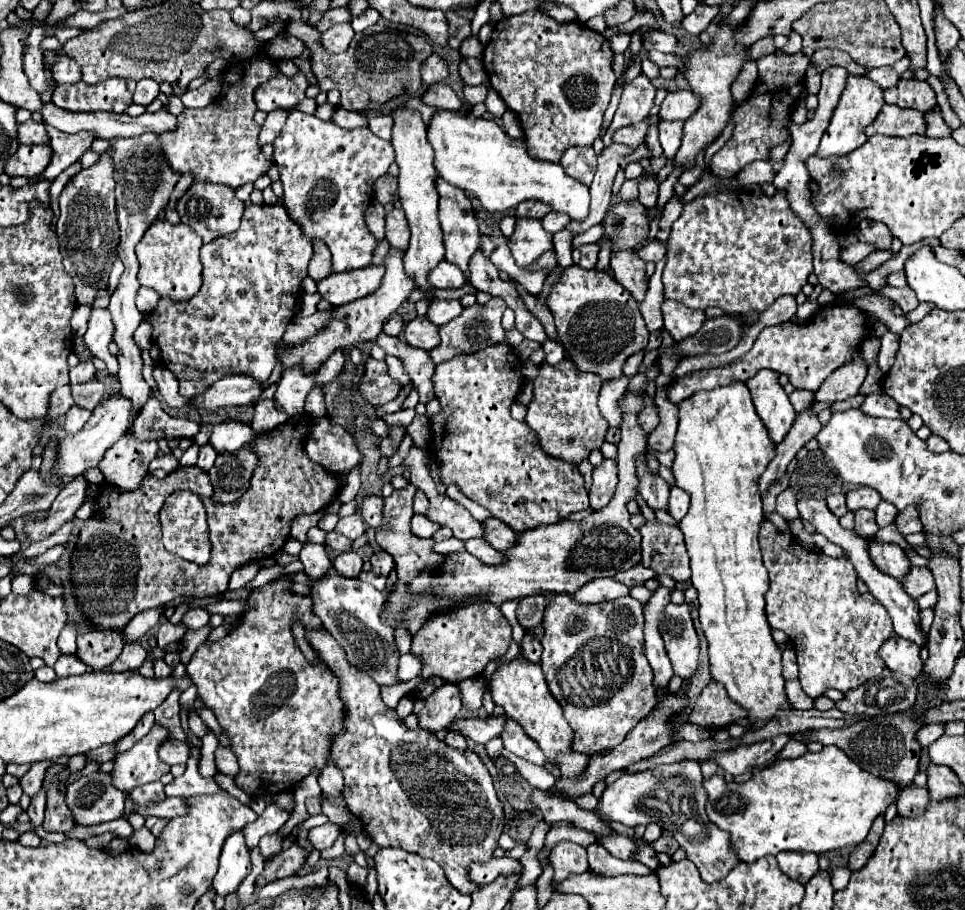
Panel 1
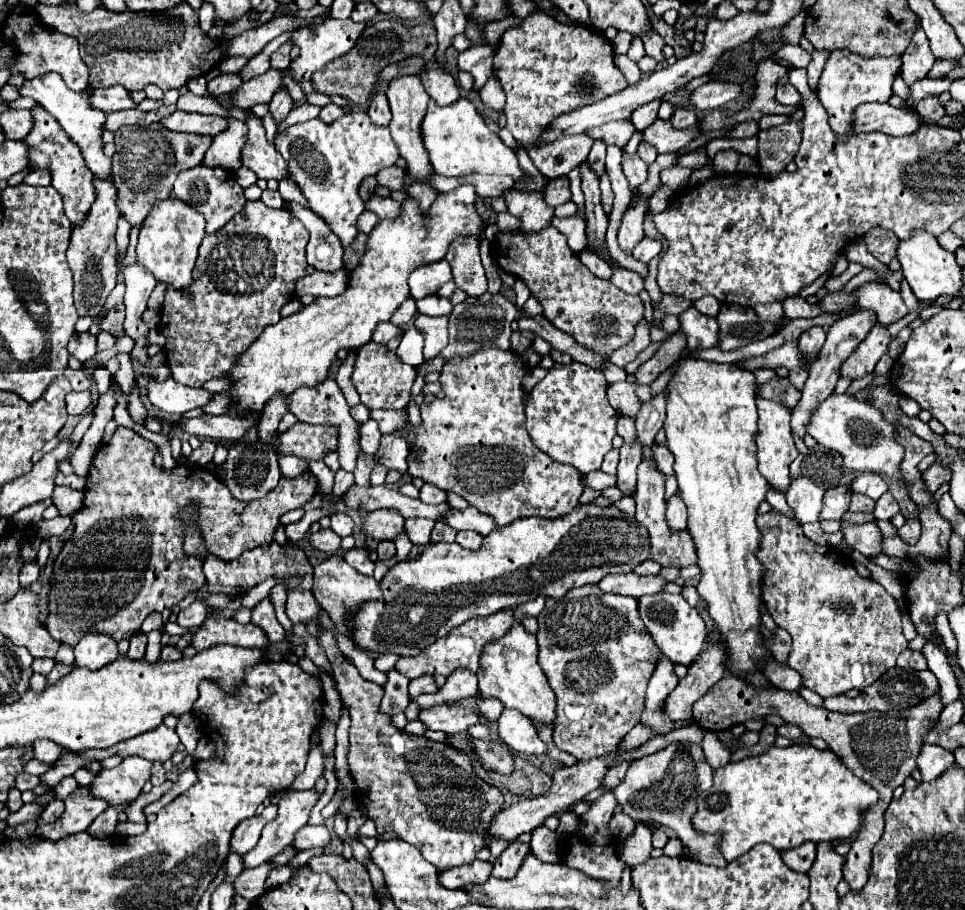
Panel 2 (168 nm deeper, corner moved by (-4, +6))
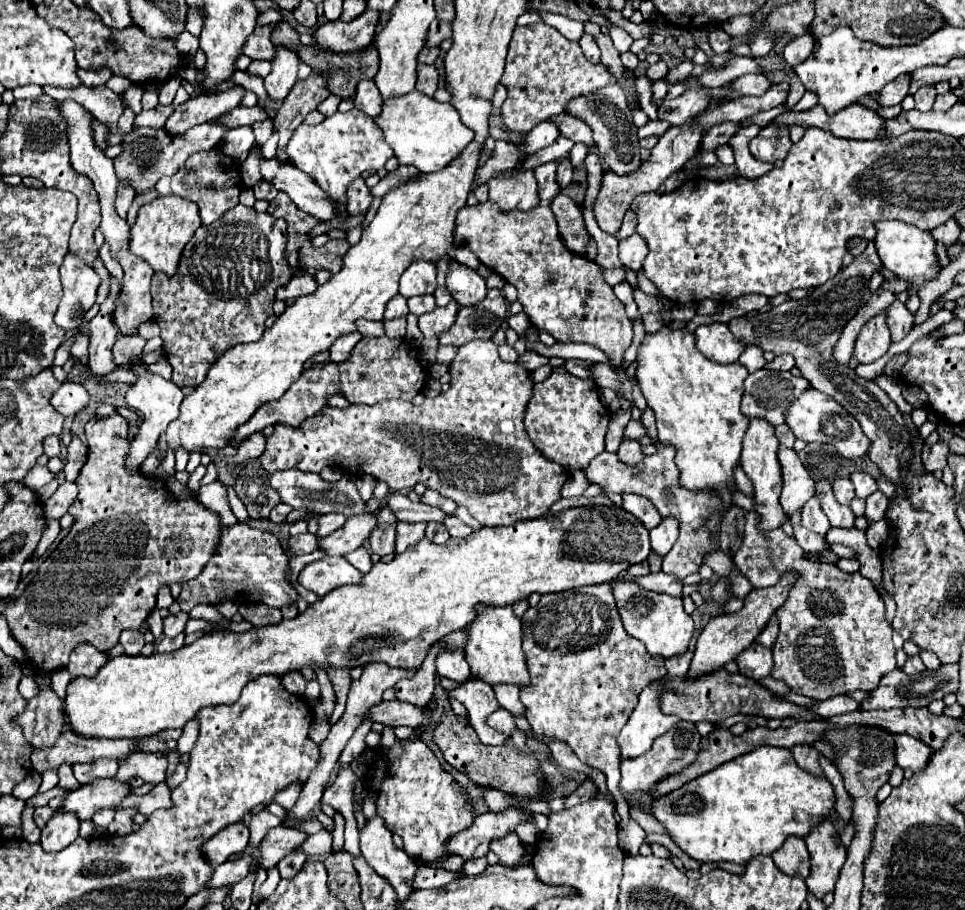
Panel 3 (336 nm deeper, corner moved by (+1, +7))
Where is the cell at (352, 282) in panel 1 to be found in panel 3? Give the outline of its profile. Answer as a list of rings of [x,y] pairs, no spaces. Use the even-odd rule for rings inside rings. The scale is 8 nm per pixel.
[[[302,273],[302,275],[294,275],[288,285],[280,287],[276,291],[276,299],[286,299],[288,301],[288,299],[296,299],[296,297],[302,297],[302,295],[310,295],[316,289],[318,289],[316,279],[308,273]]]

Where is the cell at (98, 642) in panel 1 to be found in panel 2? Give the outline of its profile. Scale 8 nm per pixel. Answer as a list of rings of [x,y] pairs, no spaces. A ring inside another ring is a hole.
[[[95,632],[85,634],[73,650],[75,650],[75,666],[85,666],[89,670],[99,670],[119,658],[115,640],[111,636]]]

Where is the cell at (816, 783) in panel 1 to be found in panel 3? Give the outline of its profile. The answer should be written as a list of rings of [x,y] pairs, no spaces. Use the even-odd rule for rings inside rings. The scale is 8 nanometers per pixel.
[[[758,747],[726,765],[704,773],[702,777],[682,785],[680,789],[656,799],[652,803],[652,815],[668,829],[672,839],[682,847],[692,859],[706,861],[732,861],[746,865],[752,857],[764,853],[772,855],[786,837],[806,837],[814,825],[830,819],[830,813],[836,805],[836,795],[832,783],[824,775],[814,775],[798,767],[790,749],[778,747]]]

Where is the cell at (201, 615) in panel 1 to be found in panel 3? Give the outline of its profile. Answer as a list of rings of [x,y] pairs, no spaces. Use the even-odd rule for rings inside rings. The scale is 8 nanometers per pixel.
[[[178,613],[178,615],[168,615],[166,619],[164,619],[164,635],[166,637],[176,637],[178,633],[182,633],[184,631],[184,627],[186,627],[186,623],[188,623],[188,615],[186,613]]]

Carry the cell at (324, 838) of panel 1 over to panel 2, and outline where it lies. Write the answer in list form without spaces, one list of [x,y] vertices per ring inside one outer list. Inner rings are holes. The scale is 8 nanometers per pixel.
[[[321,824],[321,826],[303,826],[297,834],[295,834],[295,838],[293,838],[293,842],[291,842],[291,846],[297,850],[297,852],[301,852],[301,850],[307,850],[307,848],[315,848],[315,846],[325,846],[327,842],[331,840],[331,834],[329,834],[329,830]]]

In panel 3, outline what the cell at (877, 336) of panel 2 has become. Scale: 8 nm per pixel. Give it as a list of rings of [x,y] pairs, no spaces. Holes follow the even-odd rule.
[[[886,313],[872,317],[860,331],[854,347],[854,357],[858,363],[872,363],[882,357],[890,347],[890,331],[886,327]]]

